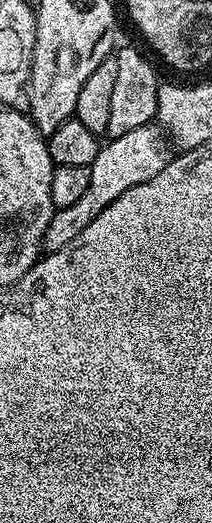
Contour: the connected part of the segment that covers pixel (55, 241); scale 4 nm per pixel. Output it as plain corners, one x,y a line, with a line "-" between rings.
153,125
131,129
131,133
123,133
123,137
112,137
108,142
102,146
101,152
89,168
91,181
87,185
87,193
83,193
83,197
79,197
75,205
54,210
43,244
46,252
58,251
71,245
75,237
79,237
79,233
83,233
83,229
87,229
87,225
91,225
91,221
95,221
95,217
99,217
99,213
107,209
107,205
123,197
127,189
143,185
143,181
151,181
151,177
155,177
159,169
167,166
171,158
170,148
163,142
162,132

